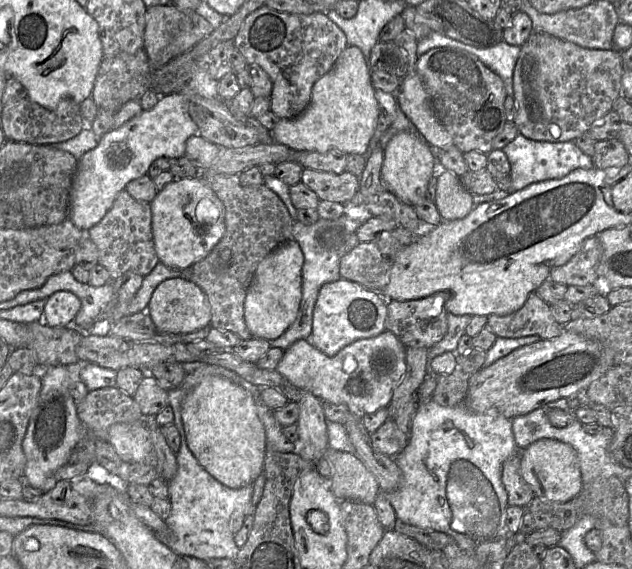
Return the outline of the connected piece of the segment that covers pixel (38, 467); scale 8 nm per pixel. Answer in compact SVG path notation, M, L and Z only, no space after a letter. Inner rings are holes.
M87 361L51 366L45 376L40 378L41 389L38 401L30 416L22 442L26 458L22 479L44 493L55 486L55 472L68 463L71 452L84 435L84 427L77 415L76 402L70 393L70 384L80 381L80 371L85 363Z

